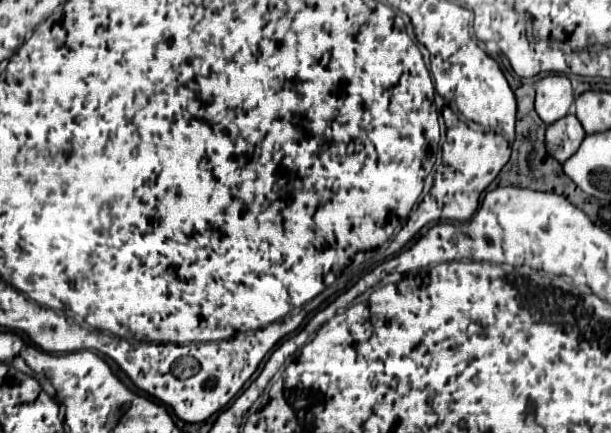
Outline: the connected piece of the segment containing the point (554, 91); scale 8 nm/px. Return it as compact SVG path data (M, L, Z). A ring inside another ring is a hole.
M545 76L537 82L537 96L535 96L535 110L545 124L553 124L555 120L563 118L573 102L573 90L567 76Z

